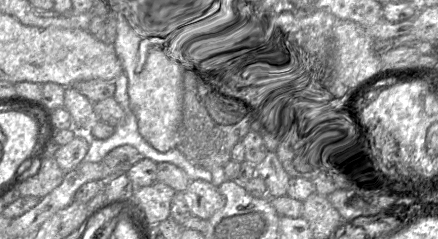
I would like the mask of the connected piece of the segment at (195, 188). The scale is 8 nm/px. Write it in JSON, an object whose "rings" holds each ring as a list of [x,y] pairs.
{"rings":[[[204,180],[191,181],[184,193],[192,215],[201,219],[209,220],[225,206],[225,198],[219,188]]]}

